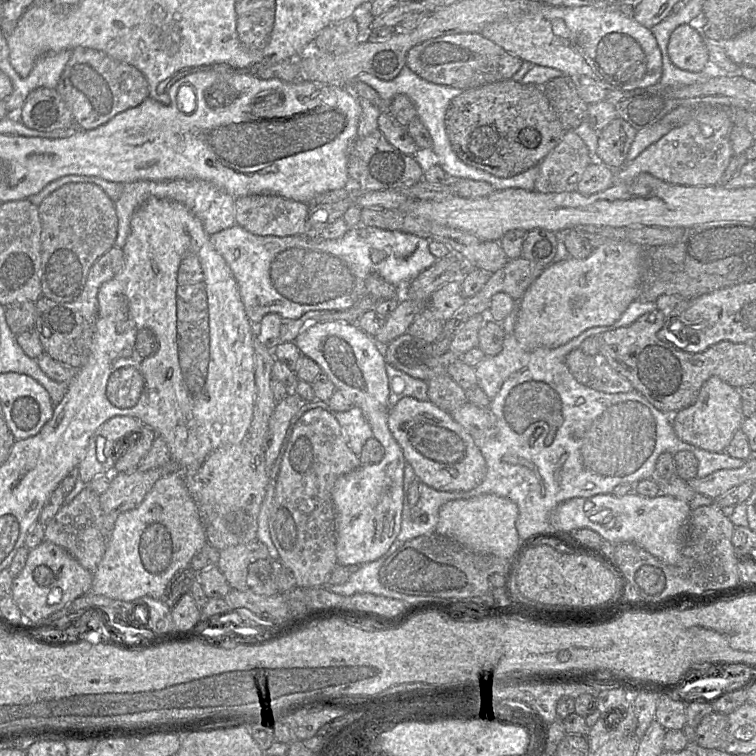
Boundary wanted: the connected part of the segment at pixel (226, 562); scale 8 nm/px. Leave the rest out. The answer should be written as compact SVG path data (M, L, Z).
M255 539L249 543L227 547L220 551L217 567L233 590L247 591L248 567L269 558L265 544Z

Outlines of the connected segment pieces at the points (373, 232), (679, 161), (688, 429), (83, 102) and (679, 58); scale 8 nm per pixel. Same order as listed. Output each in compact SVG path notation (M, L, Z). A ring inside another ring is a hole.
M235 224L232 227L219 231L210 235L211 243L217 252L225 259L226 263L232 270L234 277L237 281L241 299L244 304L245 312L250 322L253 325L253 345L254 345L254 329L259 327L259 324L266 314L276 313L279 314L284 320L294 320L303 316L309 311L342 311L352 307L356 301L366 294L366 279L372 273L379 274L386 282L393 284L400 288L408 287L408 284L423 270L432 266L438 259L430 252L429 242L435 240L427 240L425 238L400 232L383 230L371 226L358 225L350 228L342 237L337 239L324 239L324 238L310 238L307 235L292 235L292 236L260 236L252 234L243 227ZM373 250L383 251L384 259L379 262L373 262L371 259L371 252Z
M693 108L696 109L695 113L688 122L671 129L634 160L617 169L616 181L625 181L640 173L648 173L665 182L685 186L721 184L721 177L734 156L730 143L734 124L726 108Z
M712 376L702 385L692 405L672 415L672 424L677 437L683 442L709 452L725 452L745 419L739 390Z
M77 47L71 53L56 89L79 130L95 129L115 115L138 106L149 97L147 80L134 66L91 48Z
M682 24L672 32L668 55L676 66L691 72L704 71L710 65L702 34L689 24Z

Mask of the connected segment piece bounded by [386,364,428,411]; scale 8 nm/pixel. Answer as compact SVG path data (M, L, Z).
M386 364L386 372L390 386L389 411L403 397L411 397L419 401L428 400L427 381L413 378L389 364Z

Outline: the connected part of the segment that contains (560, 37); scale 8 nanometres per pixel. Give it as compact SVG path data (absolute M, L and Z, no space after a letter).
M543 5L536 12L532 14L526 14L525 16L517 16L501 21L497 21L485 26L481 34L502 47L504 50L510 54L520 58L523 61L528 61L534 65L541 65L546 67L555 68L564 72L568 76L588 76L597 82L600 86L607 89L608 91L622 90L630 91L638 88L646 88L657 84L662 77L663 64L662 64L662 54L658 46L656 38L654 37L651 29L644 27L639 24L633 17L626 16L620 12L617 7L606 7L606 8L596 8L591 6L579 6L579 7L556 7L551 5Z

